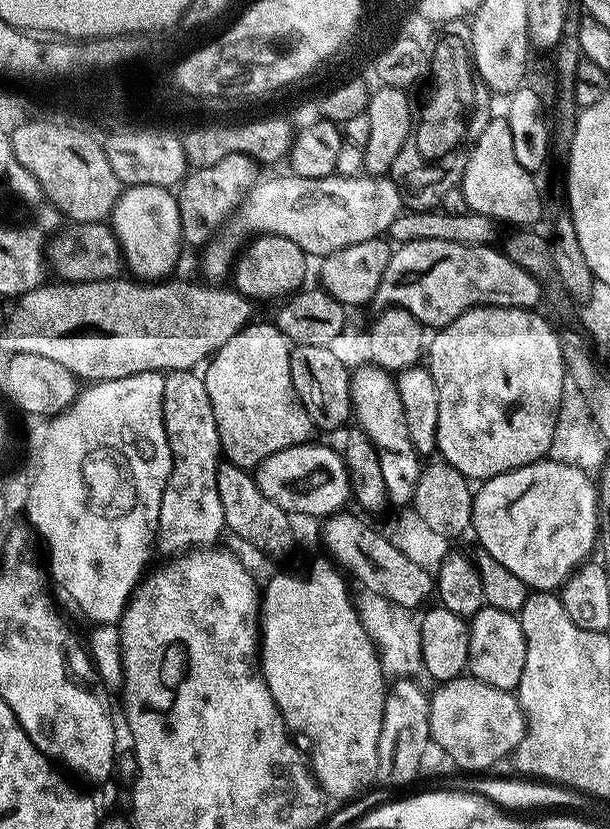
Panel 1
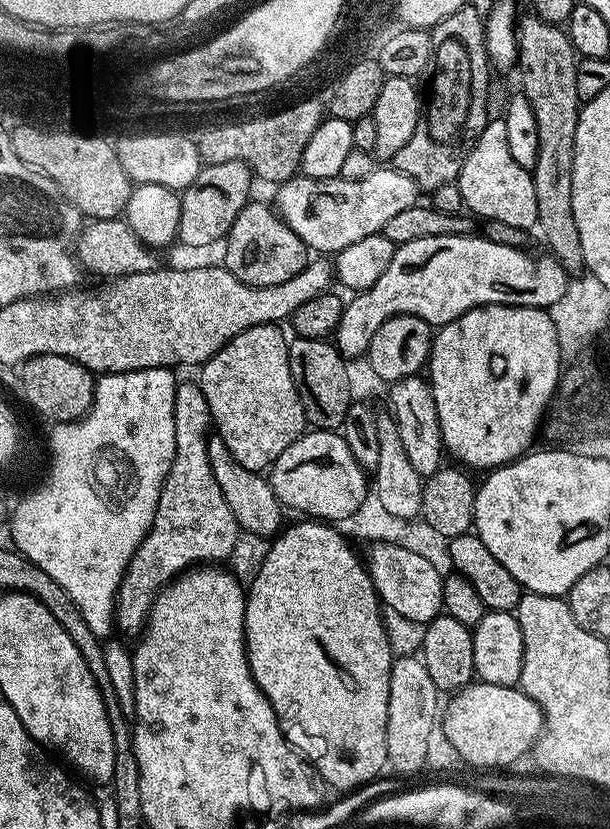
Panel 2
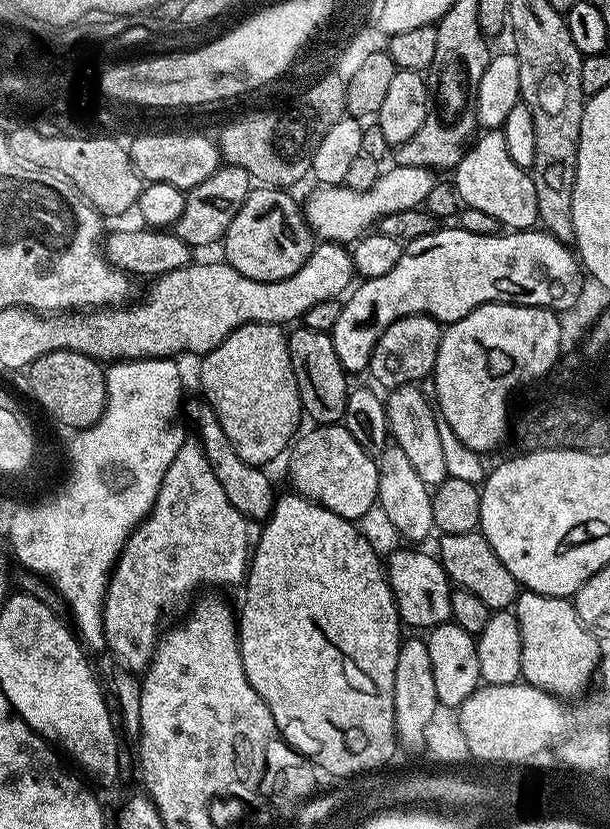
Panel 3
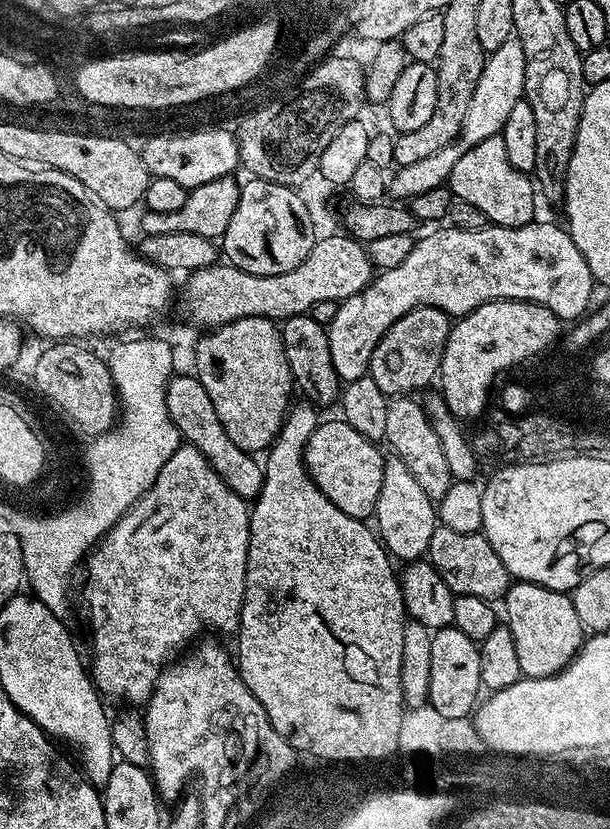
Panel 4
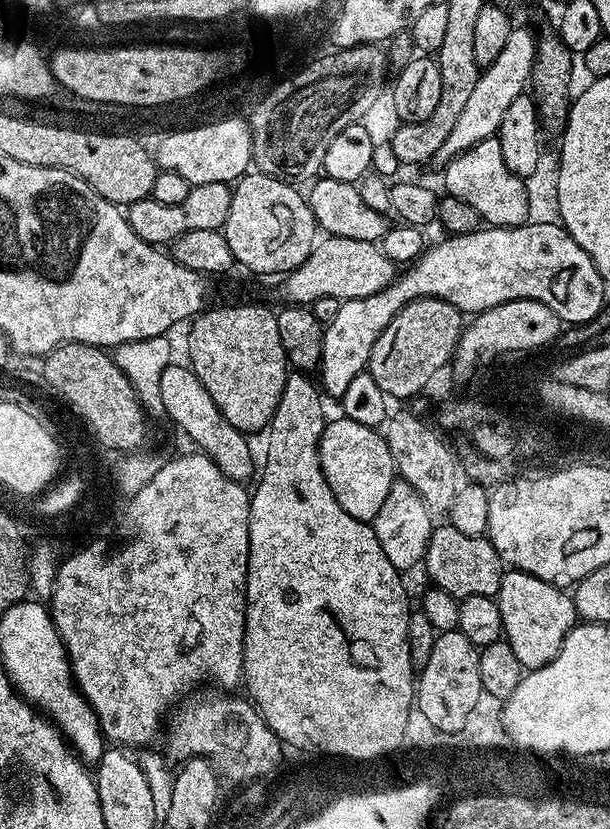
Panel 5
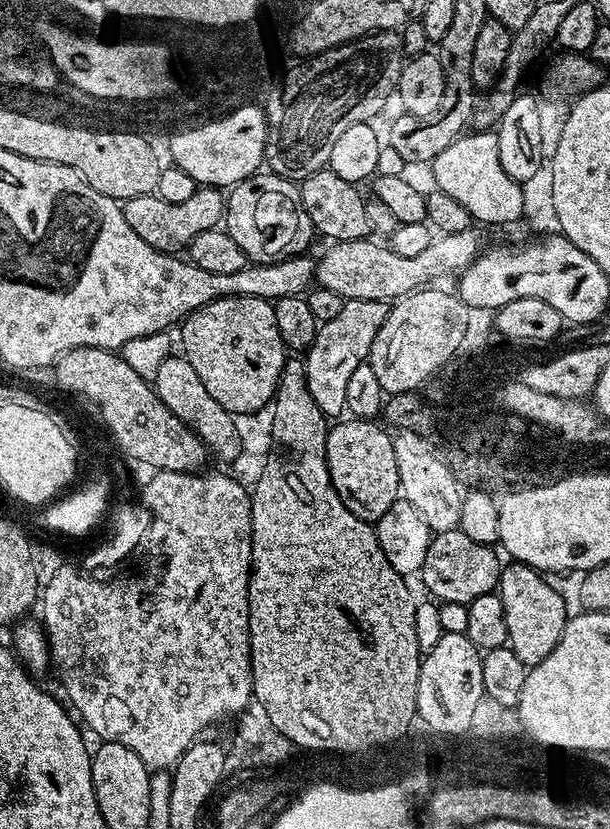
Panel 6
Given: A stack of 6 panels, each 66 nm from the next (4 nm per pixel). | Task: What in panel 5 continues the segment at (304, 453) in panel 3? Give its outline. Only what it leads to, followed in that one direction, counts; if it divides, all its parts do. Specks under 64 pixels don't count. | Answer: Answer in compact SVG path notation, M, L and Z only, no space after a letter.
M347 418L340 420L329 419L324 426L324 433L320 439L320 469L330 486L334 490L334 498L354 518L370 522L382 510L382 502L386 502L386 494L390 494L390 486L398 479L396 463L388 449L388 443L377 429L362 426L362 422L354 422Z

